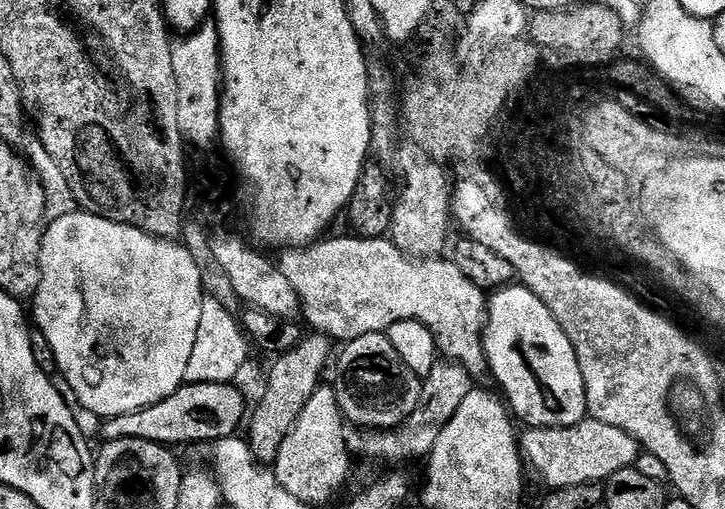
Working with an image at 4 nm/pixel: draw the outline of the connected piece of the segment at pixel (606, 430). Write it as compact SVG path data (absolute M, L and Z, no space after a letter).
M585 418L581 424L569 428L544 426L539 429L541 432L536 436L536 468L544 475L545 480L552 484L553 489L607 482L616 472L633 467L637 457L641 455L642 448L636 437L629 432L623 432L618 426L606 423L603 418L592 419Z

